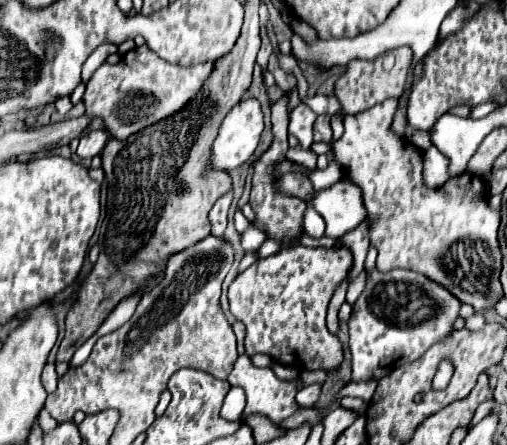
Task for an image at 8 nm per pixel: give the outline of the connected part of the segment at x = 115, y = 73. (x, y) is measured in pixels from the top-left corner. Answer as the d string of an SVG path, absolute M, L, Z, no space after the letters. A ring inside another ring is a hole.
M138 46L134 50L128 50L118 64L102 64L92 74L82 98L86 104L86 114L100 116L114 138L126 140L130 134L174 112L180 112L194 96L198 96L202 84L210 78L214 64L216 60L182 68L158 58L156 52L152 52L148 46Z

